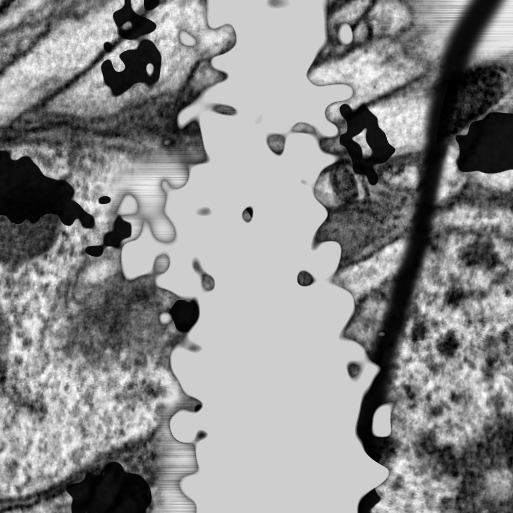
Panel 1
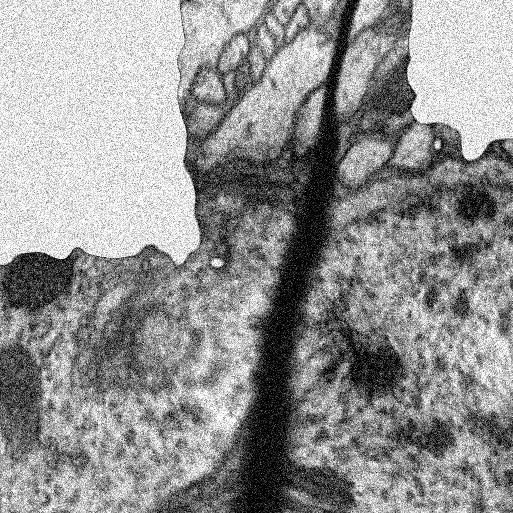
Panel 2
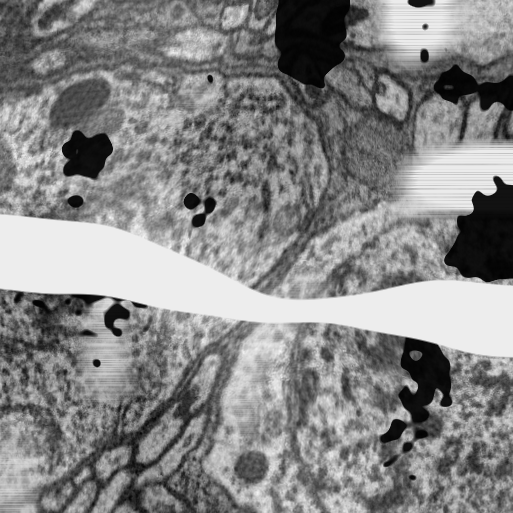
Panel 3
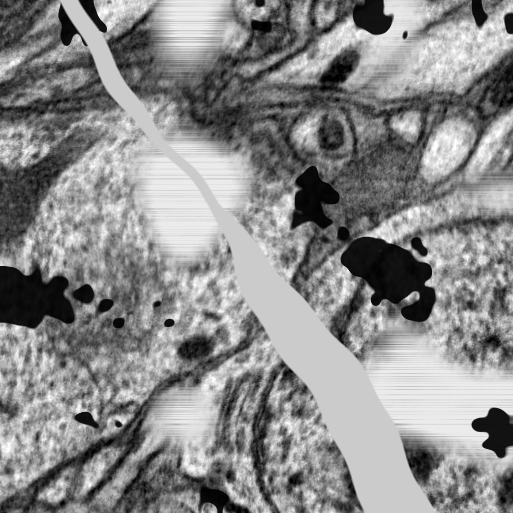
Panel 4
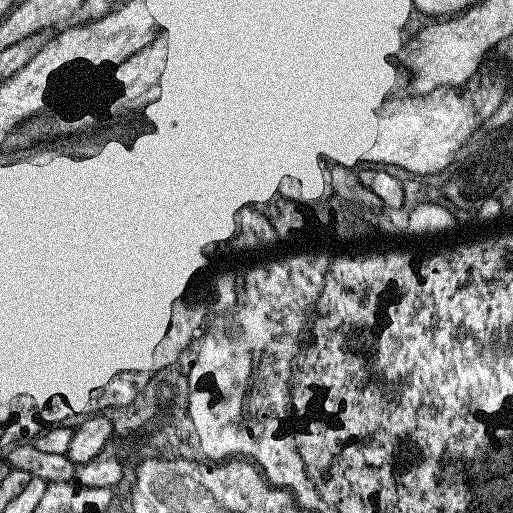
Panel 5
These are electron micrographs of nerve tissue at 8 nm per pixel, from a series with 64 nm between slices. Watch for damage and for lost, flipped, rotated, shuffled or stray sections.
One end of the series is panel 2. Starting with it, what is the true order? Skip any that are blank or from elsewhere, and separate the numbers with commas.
2, 1, 5, 4, 3

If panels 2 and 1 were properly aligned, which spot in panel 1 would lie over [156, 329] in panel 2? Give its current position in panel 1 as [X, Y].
[143, 315]

